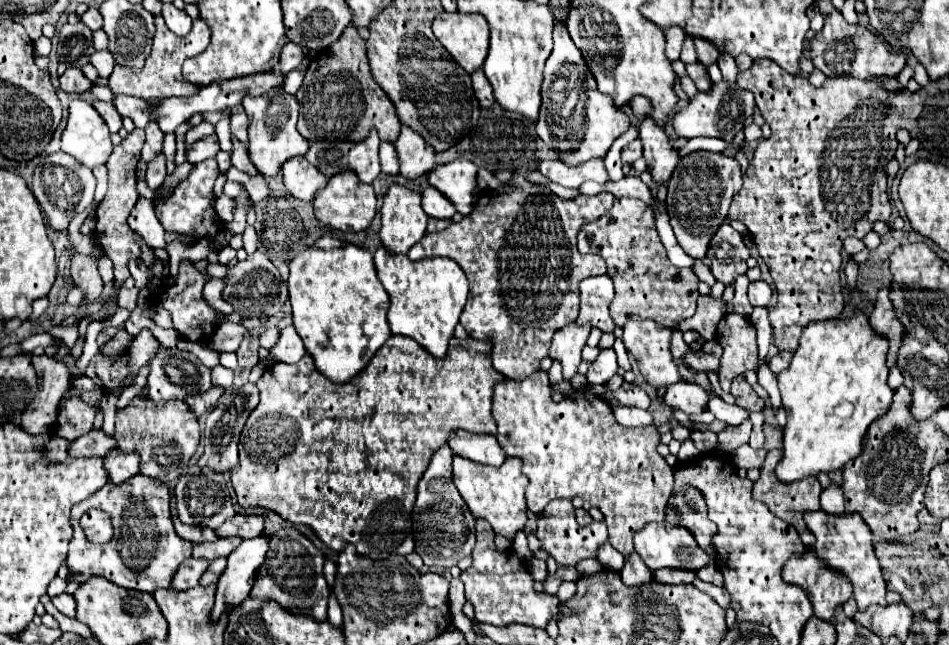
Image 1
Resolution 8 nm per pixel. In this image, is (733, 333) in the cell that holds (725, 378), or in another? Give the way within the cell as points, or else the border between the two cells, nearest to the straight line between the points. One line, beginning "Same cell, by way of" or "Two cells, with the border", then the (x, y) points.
Same cell, by way of (737, 361)

